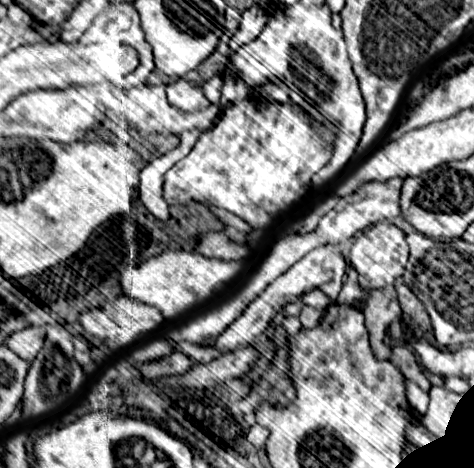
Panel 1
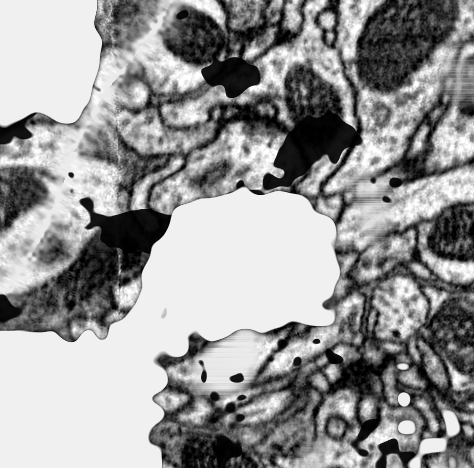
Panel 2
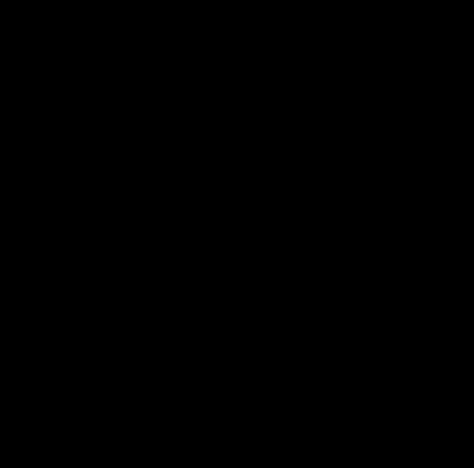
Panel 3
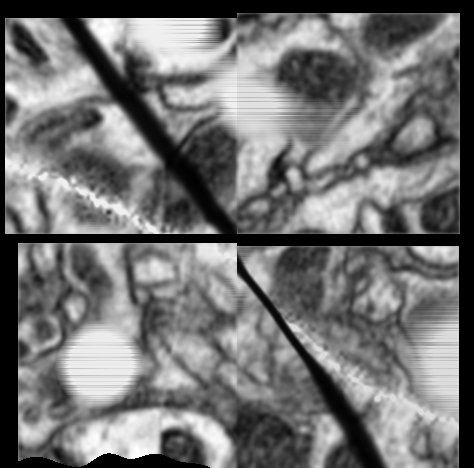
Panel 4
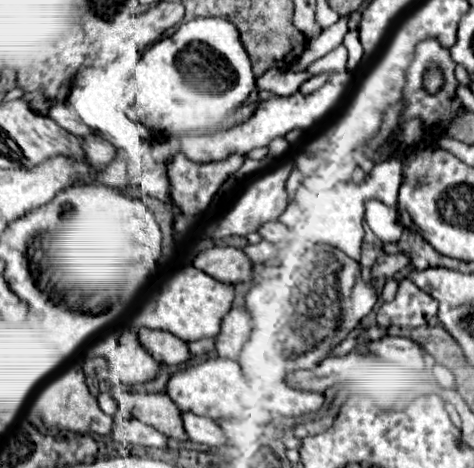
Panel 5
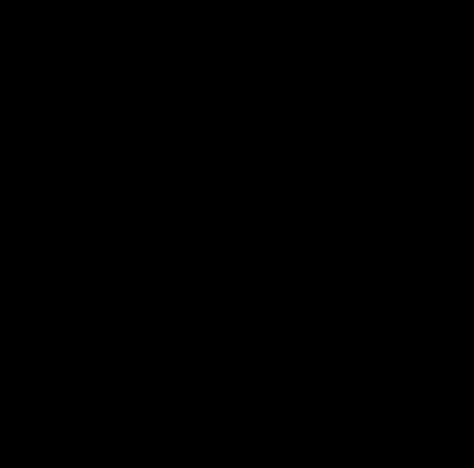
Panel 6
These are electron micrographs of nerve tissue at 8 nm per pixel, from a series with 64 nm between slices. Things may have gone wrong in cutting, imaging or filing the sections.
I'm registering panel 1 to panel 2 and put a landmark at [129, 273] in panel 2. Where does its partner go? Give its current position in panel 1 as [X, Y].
[141, 266]

